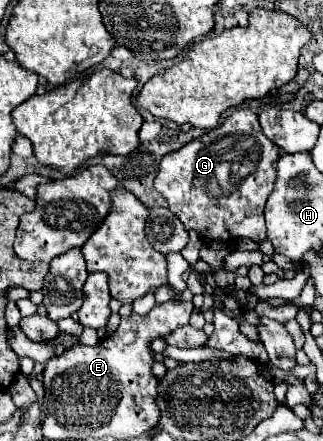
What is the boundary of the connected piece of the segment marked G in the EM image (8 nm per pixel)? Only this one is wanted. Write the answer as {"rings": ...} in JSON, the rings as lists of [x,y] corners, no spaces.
{"rings":[[[236,109],[216,129],[204,133],[200,139],[186,143],[182,149],[164,155],[154,179],[154,187],[168,201],[168,209],[182,221],[186,231],[196,231],[202,239],[220,243],[232,243],[244,237],[262,241],[266,239],[264,205],[274,191],[278,157],[280,149],[262,135],[256,113],[252,109]]]}

